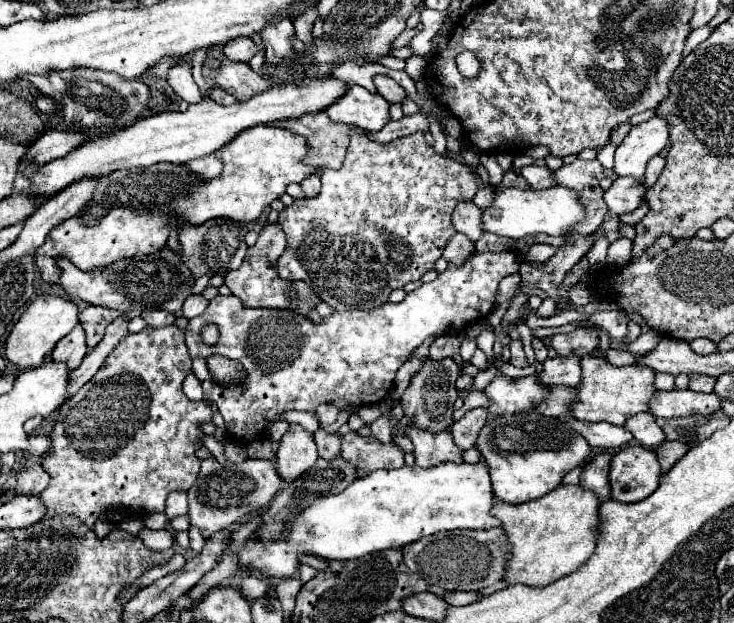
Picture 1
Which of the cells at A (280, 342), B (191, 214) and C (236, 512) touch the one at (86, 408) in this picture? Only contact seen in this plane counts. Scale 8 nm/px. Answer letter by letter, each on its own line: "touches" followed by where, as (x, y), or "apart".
A: touches (187, 350)
B: apart
C: touches (197, 476)

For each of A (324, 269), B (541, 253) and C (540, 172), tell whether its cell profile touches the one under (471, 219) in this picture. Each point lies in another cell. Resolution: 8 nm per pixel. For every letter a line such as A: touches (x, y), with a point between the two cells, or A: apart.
A: touches (452, 213)
B: apart
C: apart

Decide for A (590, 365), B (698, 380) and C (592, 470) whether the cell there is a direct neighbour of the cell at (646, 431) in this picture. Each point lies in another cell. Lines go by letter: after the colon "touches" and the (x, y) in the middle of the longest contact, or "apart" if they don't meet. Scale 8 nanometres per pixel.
A: touches (634, 415)
B: apart
C: apart

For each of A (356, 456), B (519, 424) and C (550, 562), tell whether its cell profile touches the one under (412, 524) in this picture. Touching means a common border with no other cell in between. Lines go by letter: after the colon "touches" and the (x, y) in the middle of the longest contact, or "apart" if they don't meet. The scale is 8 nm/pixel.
A: touches (380, 469)
B: touches (490, 478)
C: touches (494, 515)

